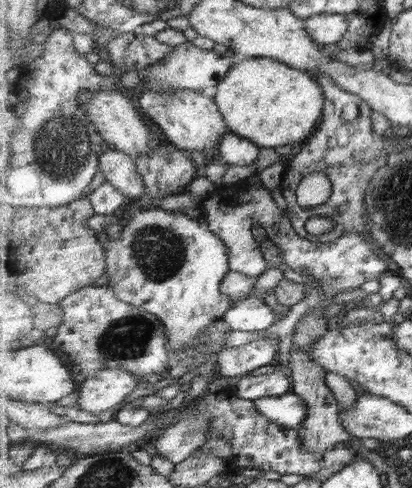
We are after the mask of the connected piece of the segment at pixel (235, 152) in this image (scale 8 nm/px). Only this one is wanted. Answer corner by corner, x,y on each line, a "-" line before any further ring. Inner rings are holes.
227,132
219,144
219,160
228,165
253,165
257,163
261,146
233,133

